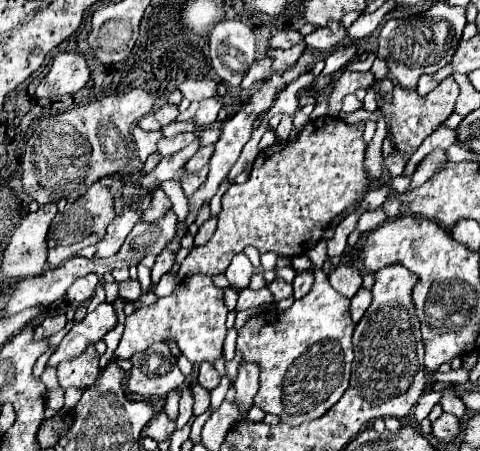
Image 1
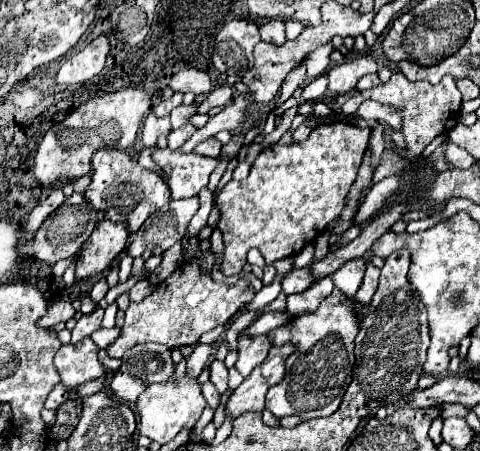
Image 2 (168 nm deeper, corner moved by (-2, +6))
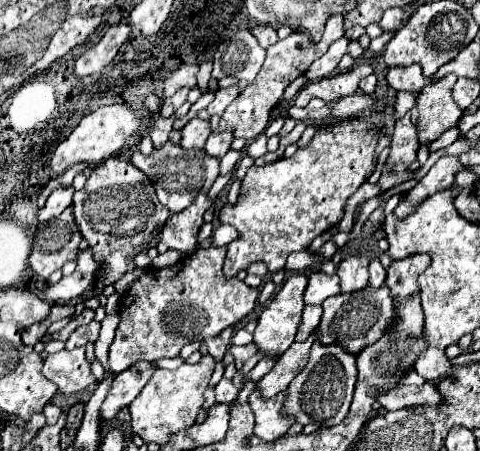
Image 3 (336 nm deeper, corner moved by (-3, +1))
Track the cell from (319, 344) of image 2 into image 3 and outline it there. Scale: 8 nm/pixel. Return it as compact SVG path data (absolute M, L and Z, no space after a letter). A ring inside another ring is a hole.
M315 343L311 347L311 357L307 367L291 381L285 399L283 413L295 415L299 423L319 423L321 427L333 427L339 425L349 411L351 397L353 397L353 387L357 381L357 365L355 365L355 355L347 353L339 345L327 345L323 347L321 343Z

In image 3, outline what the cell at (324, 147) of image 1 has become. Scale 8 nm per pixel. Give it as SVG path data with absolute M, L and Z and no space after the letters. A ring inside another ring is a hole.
M343 119L333 125L321 127L311 143L303 149L297 149L295 155L283 157L275 163L265 167L251 167L241 181L241 195L237 205L225 205L219 211L221 223L233 225L239 231L239 239L229 245L227 259L225 259L225 275L235 277L241 269L247 269L255 261L263 261L269 273L277 273L285 267L285 259L295 251L309 249L311 241L325 233L327 229L335 227L343 219L347 199L365 183L365 179L375 171L375 147L379 135L369 133L369 123L359 119Z

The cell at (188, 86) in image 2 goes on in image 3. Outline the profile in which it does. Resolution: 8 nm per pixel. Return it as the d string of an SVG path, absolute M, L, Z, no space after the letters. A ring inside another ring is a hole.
M181 65L177 71L171 73L169 79L165 79L165 97L171 97L179 87L195 87L195 73L197 73L197 65Z

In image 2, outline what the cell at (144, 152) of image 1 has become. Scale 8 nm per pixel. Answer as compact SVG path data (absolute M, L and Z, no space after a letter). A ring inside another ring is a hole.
M148 114L146 120L144 120L144 128L142 128L142 142L144 142L144 146L156 146L156 140L160 136L168 136L170 130L172 130L170 116L156 118L154 114Z

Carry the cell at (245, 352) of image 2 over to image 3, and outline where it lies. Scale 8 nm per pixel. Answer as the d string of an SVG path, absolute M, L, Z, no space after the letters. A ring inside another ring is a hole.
M291 275L283 289L273 297L271 305L263 309L259 325L253 333L253 343L265 355L277 355L289 349L301 325L303 293L307 287L305 275Z

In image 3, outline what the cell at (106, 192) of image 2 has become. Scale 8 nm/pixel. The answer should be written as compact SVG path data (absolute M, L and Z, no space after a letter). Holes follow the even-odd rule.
M109 157L91 171L85 187L75 191L73 217L89 249L95 253L95 257L99 257L99 269L105 273L103 283L113 285L127 271L135 269L135 255L145 251L149 239L163 229L171 213L159 203L145 173L121 157Z

